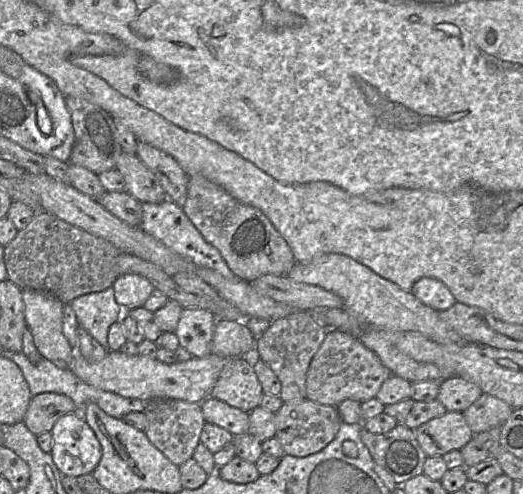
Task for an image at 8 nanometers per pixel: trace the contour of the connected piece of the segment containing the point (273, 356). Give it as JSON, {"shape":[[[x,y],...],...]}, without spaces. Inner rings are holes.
{"shape":[[[296,311],[287,317],[272,322],[266,332],[255,341],[255,347],[251,354],[238,358],[248,358],[251,360],[259,359],[267,364],[281,382],[281,392],[279,397],[283,402],[288,402],[294,399],[304,399],[306,398],[306,375],[309,365],[325,339],[327,331],[328,329],[324,327],[319,319],[311,314],[311,312]]]}

